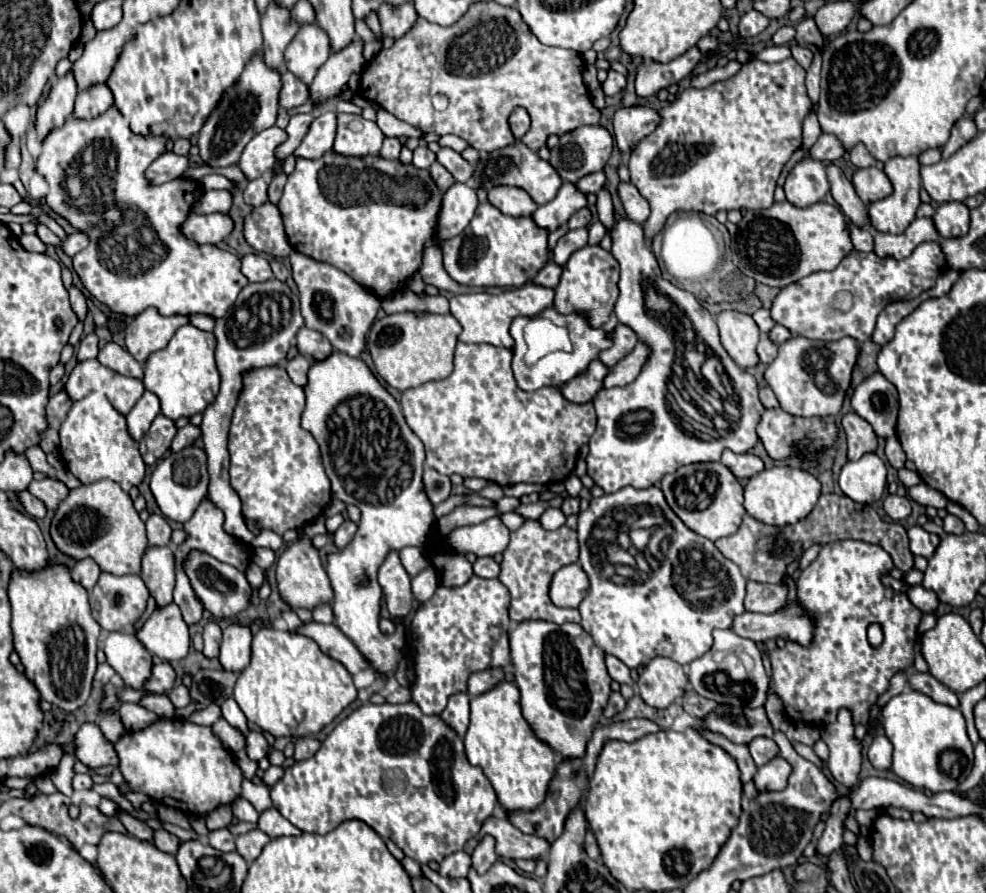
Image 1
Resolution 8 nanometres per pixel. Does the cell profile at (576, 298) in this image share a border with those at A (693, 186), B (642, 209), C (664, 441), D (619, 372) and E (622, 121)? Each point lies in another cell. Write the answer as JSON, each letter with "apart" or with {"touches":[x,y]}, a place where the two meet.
{"A":"apart","B":"apart","C":{"touches":[618,279]},"D":"apart","E":"apart"}

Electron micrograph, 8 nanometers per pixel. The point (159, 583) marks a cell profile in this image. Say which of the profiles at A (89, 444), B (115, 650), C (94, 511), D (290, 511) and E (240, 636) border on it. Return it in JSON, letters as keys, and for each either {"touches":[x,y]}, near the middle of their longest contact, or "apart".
{"A":"apart","B":"apart","C":{"touches":[141,558]},"D":"apart","E":"apart"}

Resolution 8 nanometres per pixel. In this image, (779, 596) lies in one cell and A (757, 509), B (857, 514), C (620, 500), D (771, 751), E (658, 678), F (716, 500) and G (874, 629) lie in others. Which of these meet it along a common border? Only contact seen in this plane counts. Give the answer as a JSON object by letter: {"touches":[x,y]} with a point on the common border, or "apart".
{"A":"apart","B":{"touches":[765,582]},"C":{"touches":[745,595]},"D":"apart","E":"apart","F":"apart","G":"apart"}

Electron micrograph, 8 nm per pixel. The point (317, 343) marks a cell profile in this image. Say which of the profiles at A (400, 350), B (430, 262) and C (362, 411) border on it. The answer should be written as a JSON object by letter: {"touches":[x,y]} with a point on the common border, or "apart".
{"A":"apart","B":"apart","C":{"touches":[324,357]}}

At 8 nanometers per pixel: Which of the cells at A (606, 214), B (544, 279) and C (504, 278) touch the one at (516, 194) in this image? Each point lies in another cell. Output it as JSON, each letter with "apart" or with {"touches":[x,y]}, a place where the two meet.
{"A":"apart","B":"apart","C":{"touches":[507,214]}}

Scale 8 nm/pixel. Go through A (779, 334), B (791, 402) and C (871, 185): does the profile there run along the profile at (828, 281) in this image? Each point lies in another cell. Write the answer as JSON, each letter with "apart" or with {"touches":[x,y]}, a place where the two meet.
{"A":{"touches":[785,327]},"B":{"touches":[827,340]},"C":"apart"}

